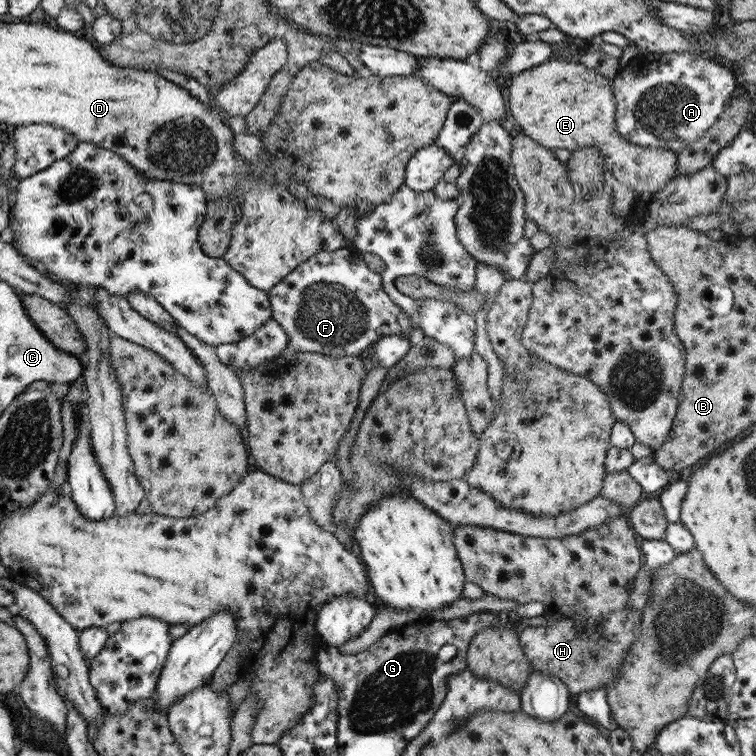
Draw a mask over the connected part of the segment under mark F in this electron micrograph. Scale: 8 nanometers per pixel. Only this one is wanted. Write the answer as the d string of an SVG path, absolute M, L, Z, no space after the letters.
M347 246L345 248L337 248L333 252L317 252L317 254L313 254L313 256L309 256L305 262L299 263L287 276L283 277L275 286L267 289L268 301L271 306L271 317L281 329L286 334L287 337L287 345L289 347L293 347L295 351L311 351L311 352L319 352L323 355L329 355L338 357L339 355L358 355L360 356L362 350L373 344L379 337L384 337L391 334L397 335L407 335L407 339L410 341L410 336L415 332L415 330L419 330L419 328L415 328L405 316L401 310L397 307L397 304L387 296L387 293L383 290L381 279L379 273L375 273L371 271L367 265L363 262L362 255L356 249L351 248L351 246Z

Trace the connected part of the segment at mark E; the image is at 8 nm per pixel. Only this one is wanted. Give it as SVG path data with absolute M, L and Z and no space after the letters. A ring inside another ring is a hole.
M550 58L507 82L509 114L519 132L552 151L563 148L572 153L577 148L597 148L617 182L637 195L649 192L653 196L678 175L677 152L633 145L615 131L615 99L610 81L575 58Z

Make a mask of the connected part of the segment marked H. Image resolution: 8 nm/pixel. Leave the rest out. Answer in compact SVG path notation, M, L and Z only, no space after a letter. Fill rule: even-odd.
M617 516L616 518L609 519L609 522L601 525L595 525L581 531L574 535L567 535L561 538L544 539L539 537L530 537L518 535L515 533L490 529L487 527L479 527L476 525L453 525L453 533L451 533L451 542L455 546L457 558L461 562L464 579L477 584L486 593L497 598L505 598L505 600L513 600L517 604L527 604L527 602L541 602L544 606L544 613L548 618L548 626L525 626L518 634L518 644L524 656L529 658L533 665L539 667L547 674L553 674L565 684L571 697L575 698L580 692L587 692L587 690L597 690L597 688L607 689L607 684L611 684L613 680L617 680L617 668L621 666L621 660L625 660L626 653L630 650L633 640L637 640L638 629L641 628L641 608L638 609L634 605L629 607L627 605L627 588L631 586L633 578L639 568L643 565L642 554L639 548L639 537L636 532L627 523L625 518Z

